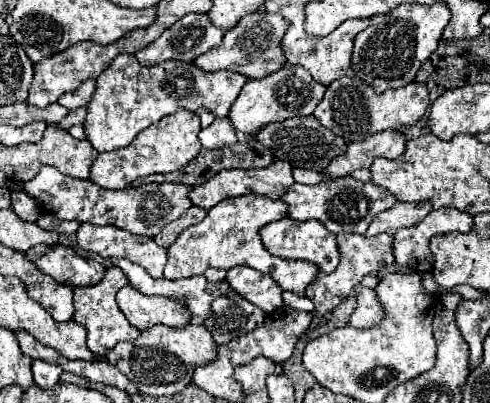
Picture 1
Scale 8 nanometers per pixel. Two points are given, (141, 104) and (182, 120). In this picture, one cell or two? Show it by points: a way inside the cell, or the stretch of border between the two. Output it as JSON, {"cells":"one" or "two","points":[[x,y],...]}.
{"cells":"two","points":[[99,153],[129,146],[142,130],[158,123],[168,114],[174,114],[174,112],[181,109],[197,113]]}

